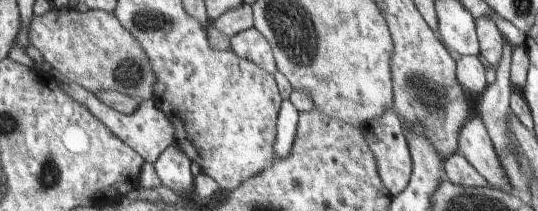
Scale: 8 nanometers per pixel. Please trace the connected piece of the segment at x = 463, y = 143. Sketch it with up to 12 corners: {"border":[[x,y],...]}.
{"border":[[479,116],[461,125],[457,152],[489,187],[513,192]]}

